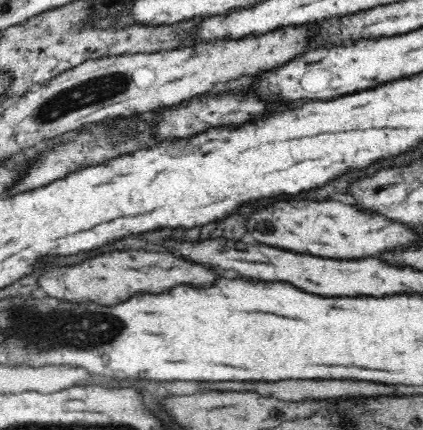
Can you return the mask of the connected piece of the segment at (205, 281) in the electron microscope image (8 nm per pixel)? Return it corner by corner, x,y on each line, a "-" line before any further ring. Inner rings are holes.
128,250
128,252
110,252
110,254
100,254
92,260
82,262
80,266
68,266
68,268
56,268
56,266
46,266
38,284
42,290
58,300
66,302
96,302
102,306
114,306
130,296
144,292
144,294
162,294
174,288
174,284
190,284
196,288
206,288
216,282
220,274
212,272
200,264
194,264
184,258
174,258
172,254
164,252
138,252
138,250

